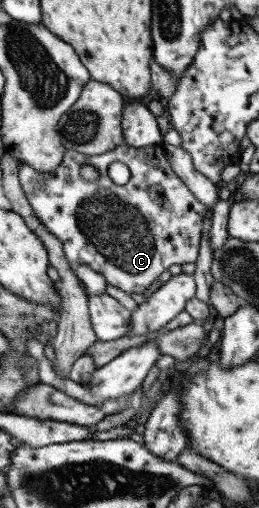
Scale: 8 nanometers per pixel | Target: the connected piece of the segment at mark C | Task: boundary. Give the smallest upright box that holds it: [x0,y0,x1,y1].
[20,143,211,294]

